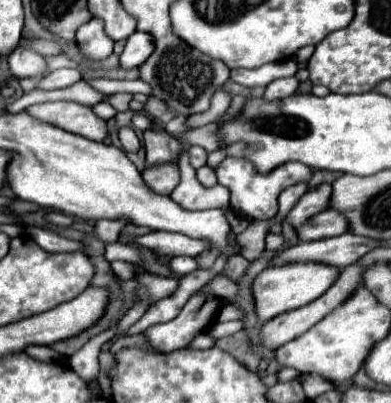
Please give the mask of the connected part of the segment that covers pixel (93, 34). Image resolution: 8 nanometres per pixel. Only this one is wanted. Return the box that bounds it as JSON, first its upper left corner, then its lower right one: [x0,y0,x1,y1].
[76,19,114,61]

